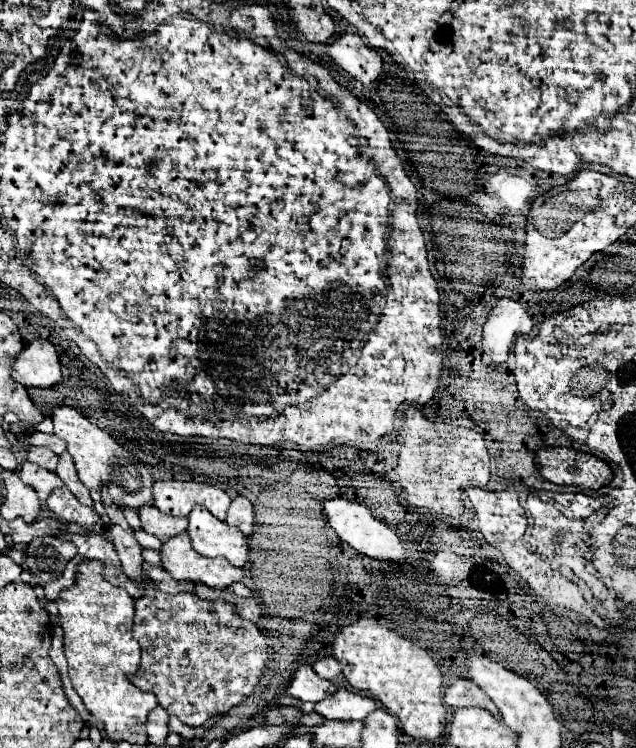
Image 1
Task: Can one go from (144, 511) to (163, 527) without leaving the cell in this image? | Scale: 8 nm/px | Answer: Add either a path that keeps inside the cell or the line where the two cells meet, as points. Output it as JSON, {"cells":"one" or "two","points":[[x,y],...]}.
{"cells":"one","points":[[154,521]]}

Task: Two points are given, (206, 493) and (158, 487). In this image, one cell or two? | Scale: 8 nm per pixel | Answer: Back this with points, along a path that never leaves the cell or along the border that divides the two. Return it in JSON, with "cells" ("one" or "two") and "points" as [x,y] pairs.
{"cells":"one","points":[[160,489]]}

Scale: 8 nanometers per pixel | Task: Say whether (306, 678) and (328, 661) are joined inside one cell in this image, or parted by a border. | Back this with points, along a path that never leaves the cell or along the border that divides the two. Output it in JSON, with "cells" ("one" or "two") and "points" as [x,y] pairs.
{"cells":"two","points":[[312,665],[312,669],[321,678],[324,678],[325,680],[328,680],[329,682],[335,684]]}

